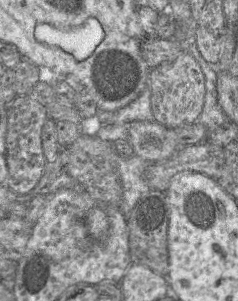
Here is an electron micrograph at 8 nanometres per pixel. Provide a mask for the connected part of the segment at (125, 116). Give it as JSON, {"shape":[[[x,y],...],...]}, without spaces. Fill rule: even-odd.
{"shape":[[[146,87],[142,93],[128,105],[115,112],[98,111],[96,117],[102,124],[123,124],[133,121],[154,121],[151,109],[151,92]]]}

